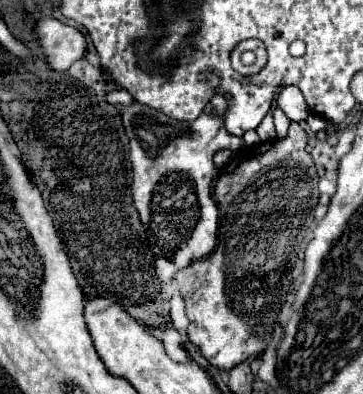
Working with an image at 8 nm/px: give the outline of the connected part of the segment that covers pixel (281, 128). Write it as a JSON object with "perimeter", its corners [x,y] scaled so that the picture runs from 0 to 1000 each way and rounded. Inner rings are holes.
{"perimeter":[[[769,221],[758,231],[755,254],[749,259],[749,272],[747,272],[763,353],[777,353],[791,343],[796,317],[799,317],[799,305],[785,294],[780,282],[763,274],[760,266],[763,246],[777,226],[780,223]]]}

